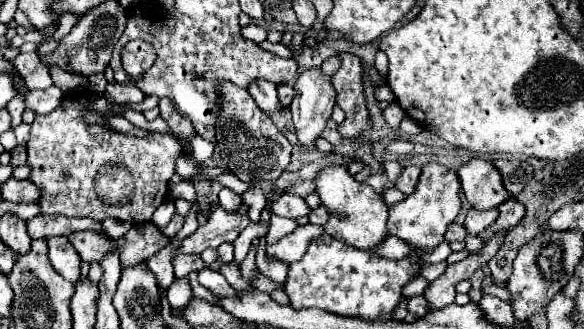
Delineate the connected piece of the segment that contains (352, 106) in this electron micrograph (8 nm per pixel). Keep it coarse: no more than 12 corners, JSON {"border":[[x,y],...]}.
{"border":[[342,52],[332,78],[346,138],[368,128],[360,60]]}

